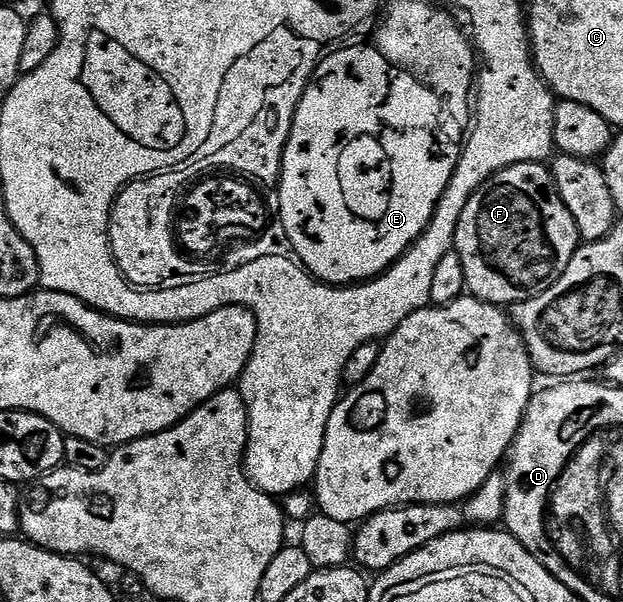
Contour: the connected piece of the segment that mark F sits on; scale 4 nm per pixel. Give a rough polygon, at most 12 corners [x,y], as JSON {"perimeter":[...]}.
{"perimeter":[[545,163],[495,173],[455,233],[468,294],[543,294],[579,236]]}

